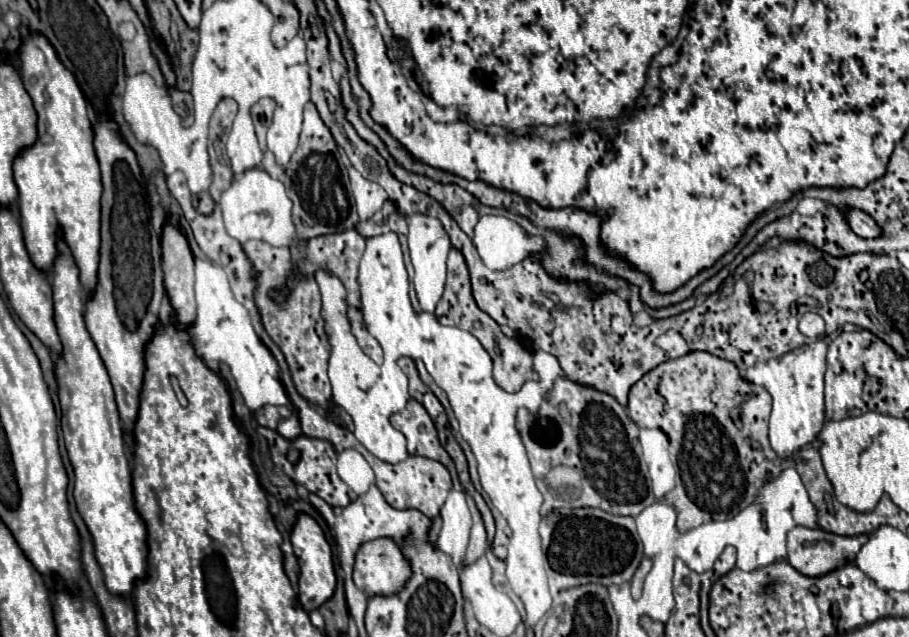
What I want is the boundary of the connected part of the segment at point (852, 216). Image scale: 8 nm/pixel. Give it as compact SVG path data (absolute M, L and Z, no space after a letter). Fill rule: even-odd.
M847 208L845 210L845 220L851 226L851 230L855 234L863 236L863 238L877 238L881 234L875 220L869 214L865 214L865 212L857 210L857 208Z

